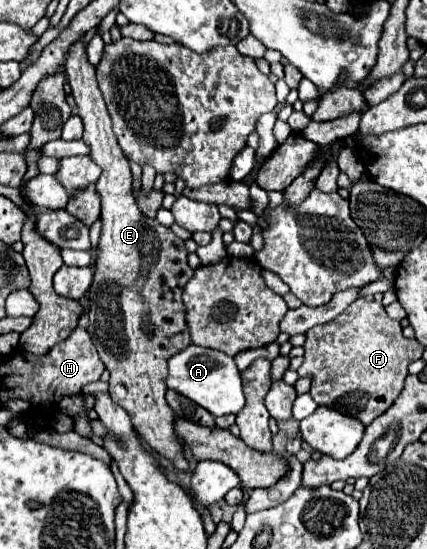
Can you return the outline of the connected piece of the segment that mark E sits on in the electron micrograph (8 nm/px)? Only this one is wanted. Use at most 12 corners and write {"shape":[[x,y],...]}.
{"shape":[[66,62],[102,166],[88,334],[140,438],[188,472],[168,360],[192,340],[188,250],[142,216],[96,68]]}

